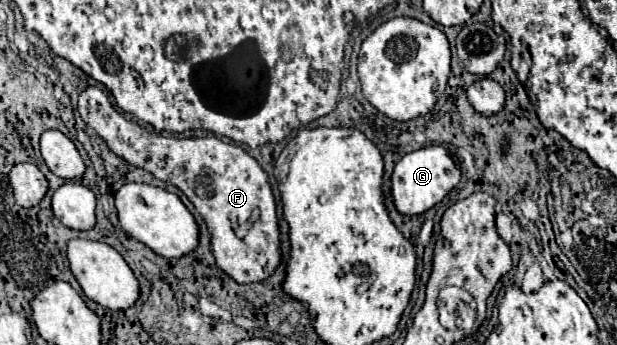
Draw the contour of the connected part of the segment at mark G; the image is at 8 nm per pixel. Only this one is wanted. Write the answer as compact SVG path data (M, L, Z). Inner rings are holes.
M428 146L406 154L392 174L392 198L400 214L422 214L436 206L460 182L460 166L444 146Z

